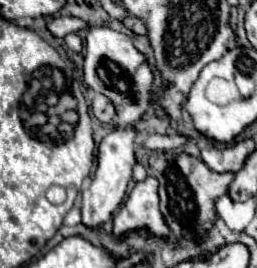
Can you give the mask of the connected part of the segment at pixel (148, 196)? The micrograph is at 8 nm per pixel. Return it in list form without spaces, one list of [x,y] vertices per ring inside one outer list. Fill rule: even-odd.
[[[147,176],[143,182],[135,184],[127,202],[123,202],[123,206],[113,218],[115,236],[123,236],[127,230],[143,226],[143,228],[149,228],[151,234],[167,238],[169,228],[159,210],[157,186],[159,182],[153,176]]]

